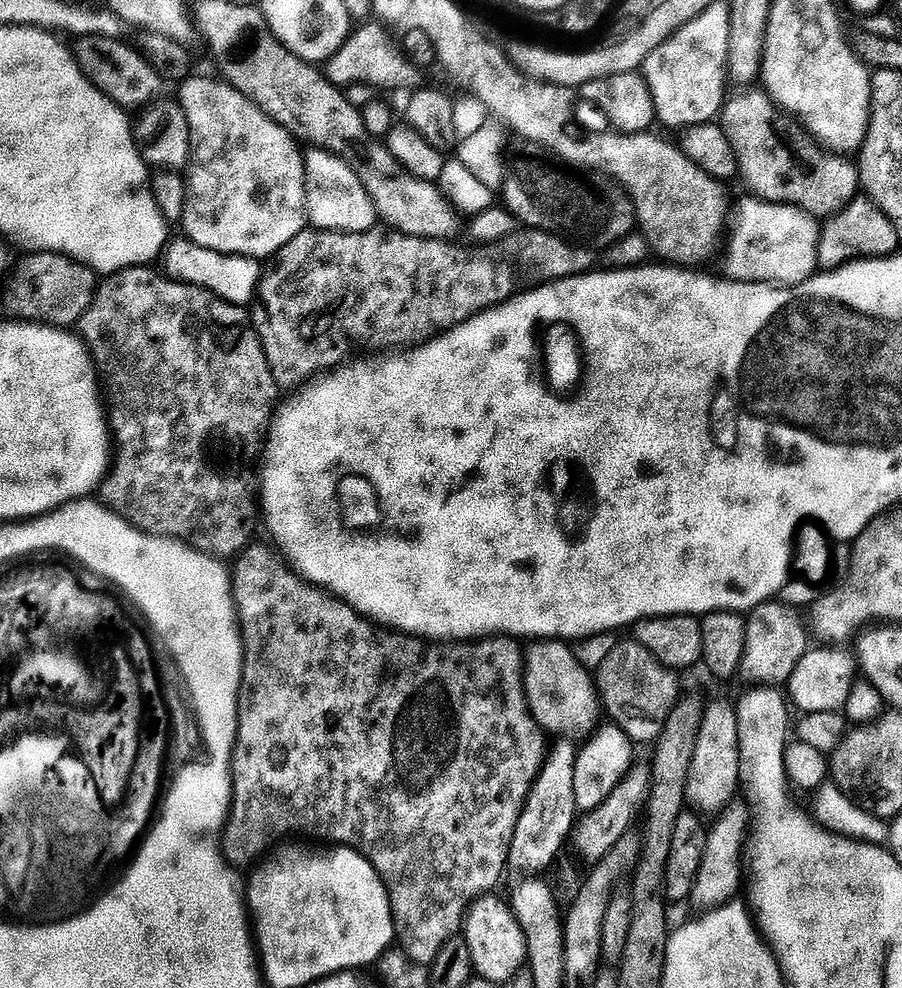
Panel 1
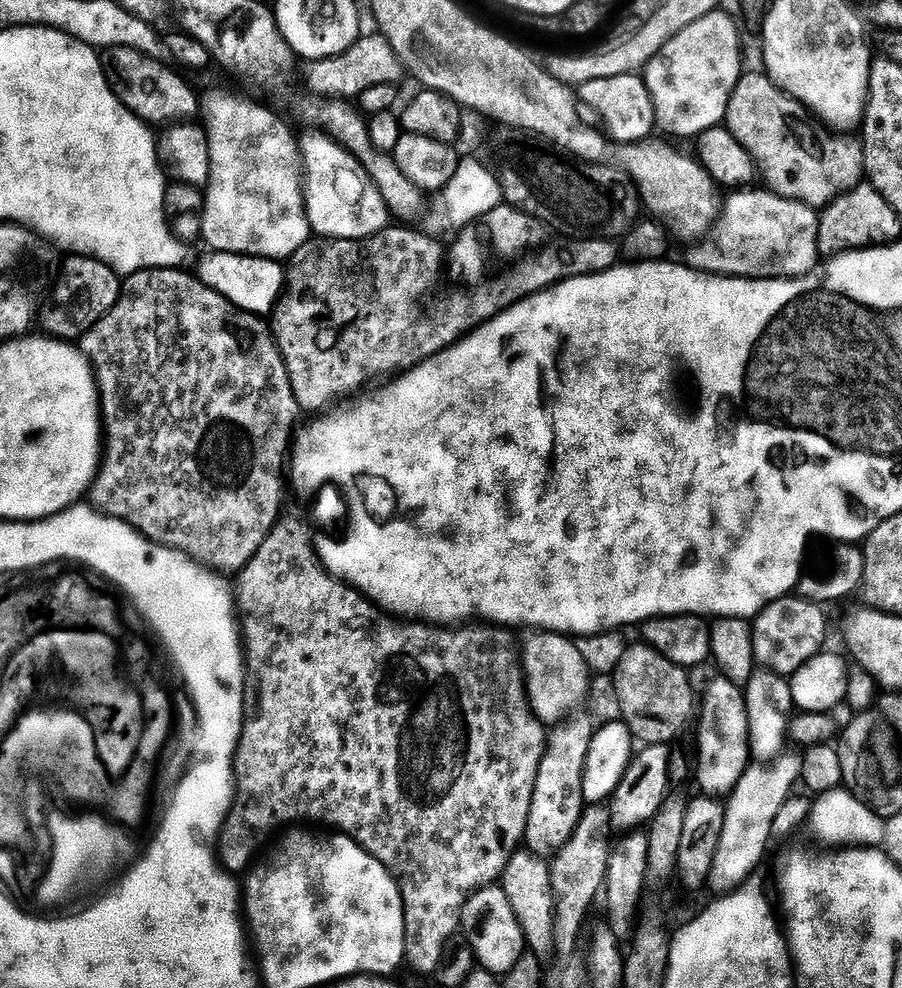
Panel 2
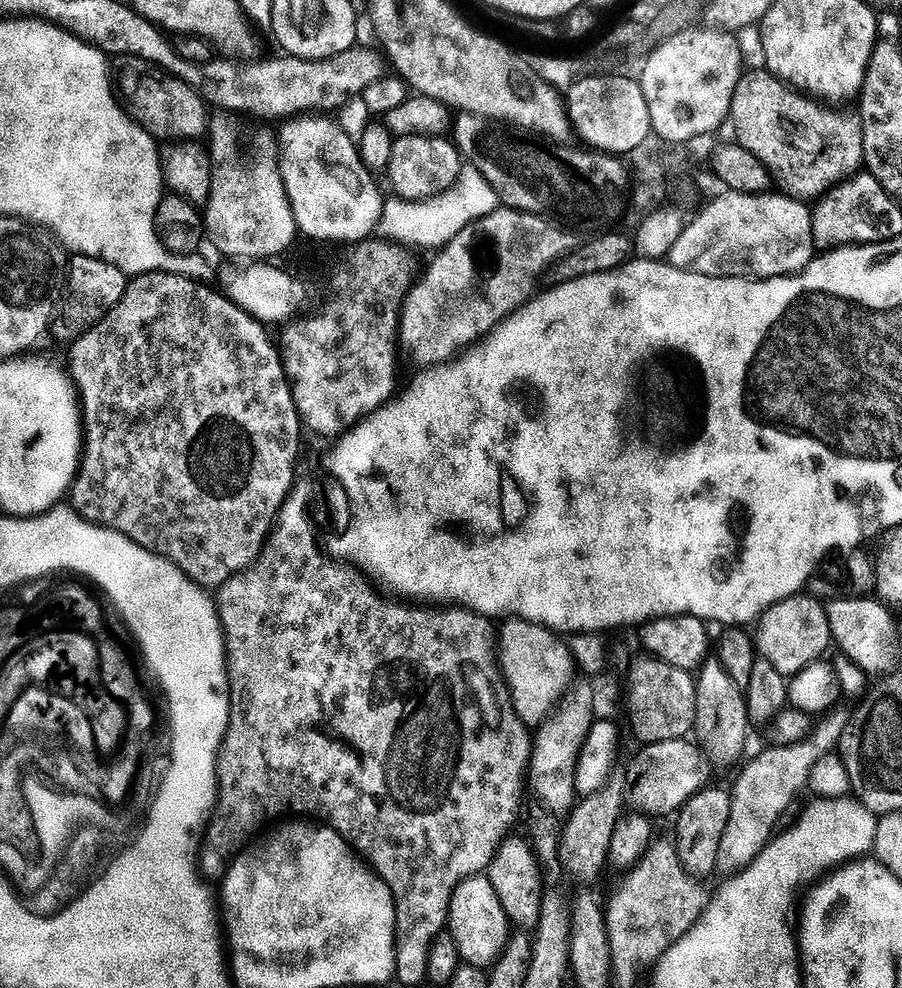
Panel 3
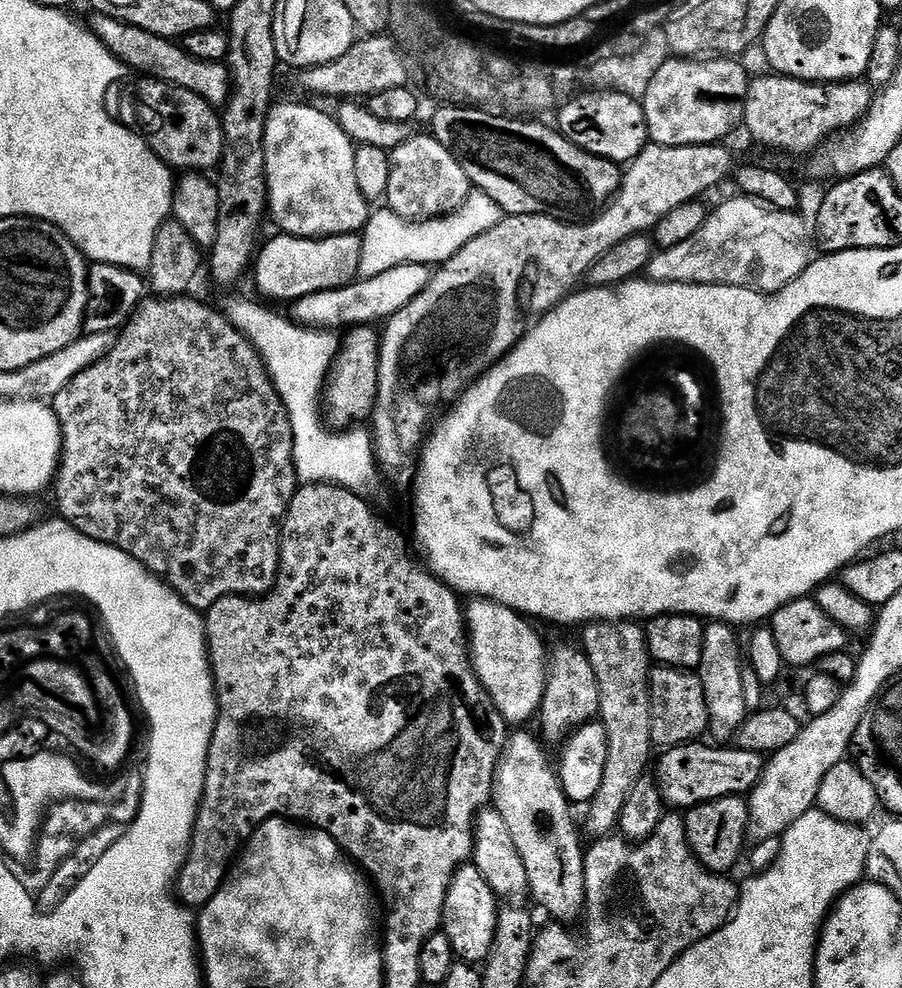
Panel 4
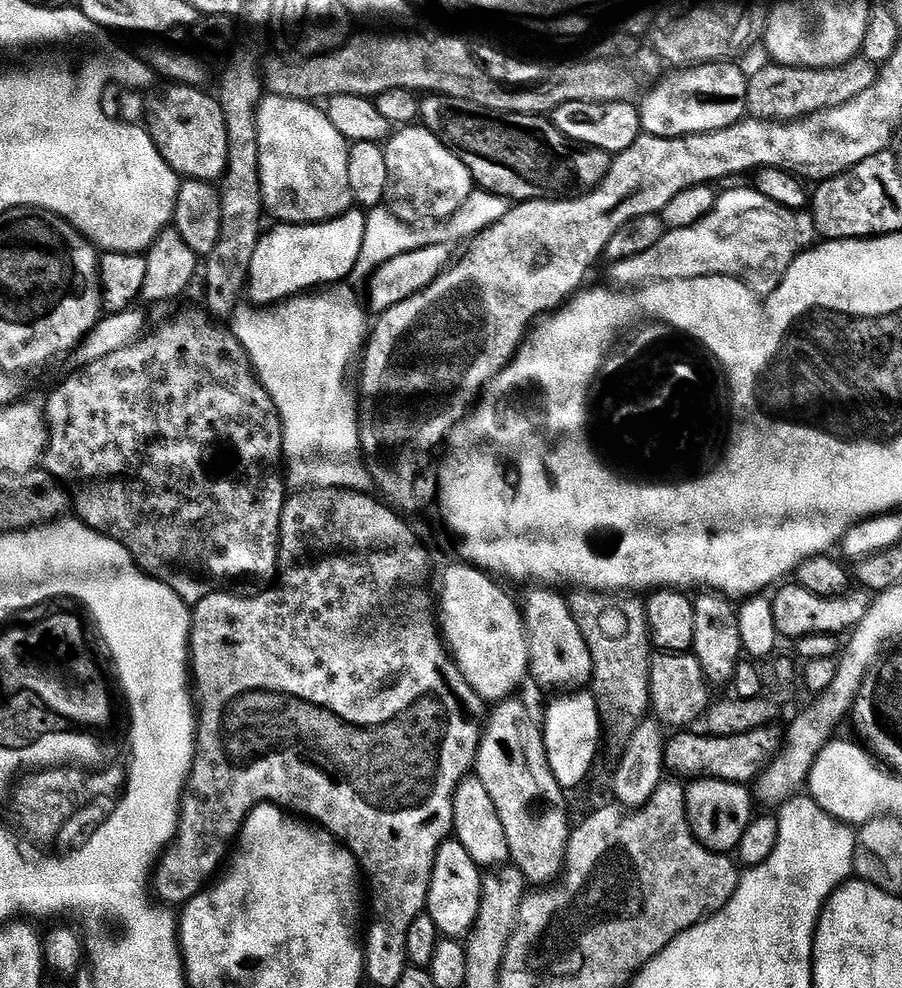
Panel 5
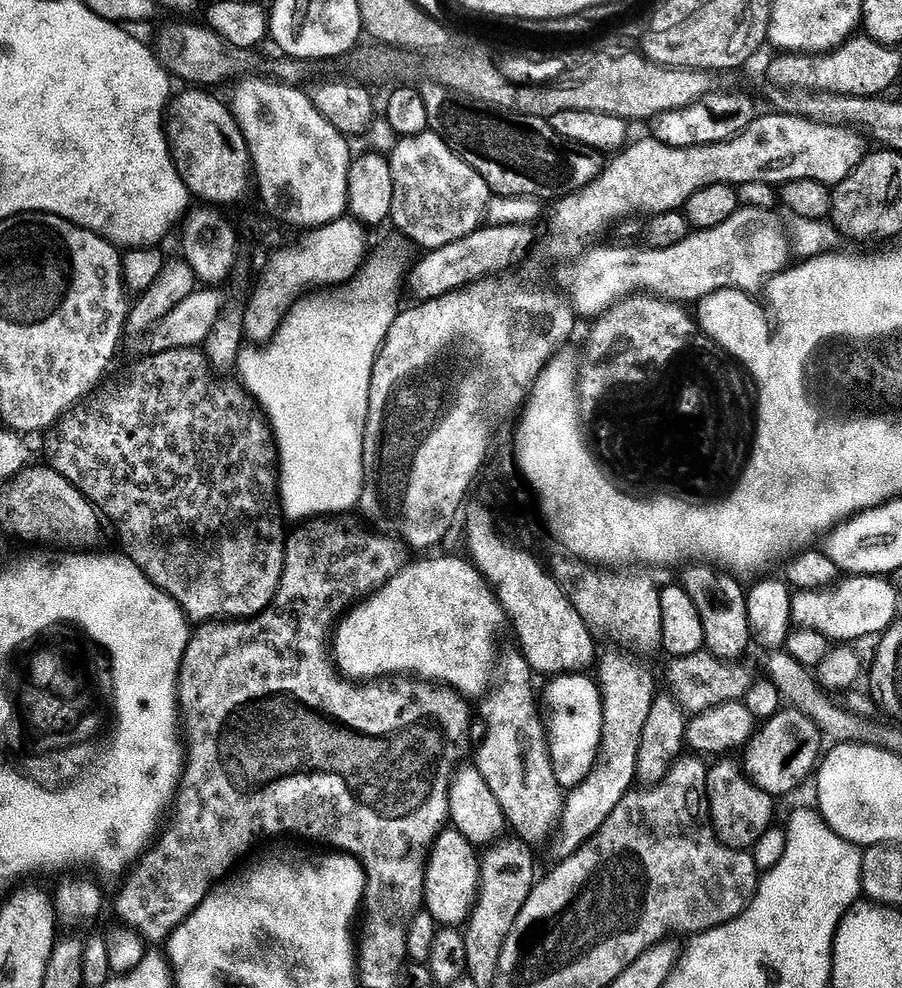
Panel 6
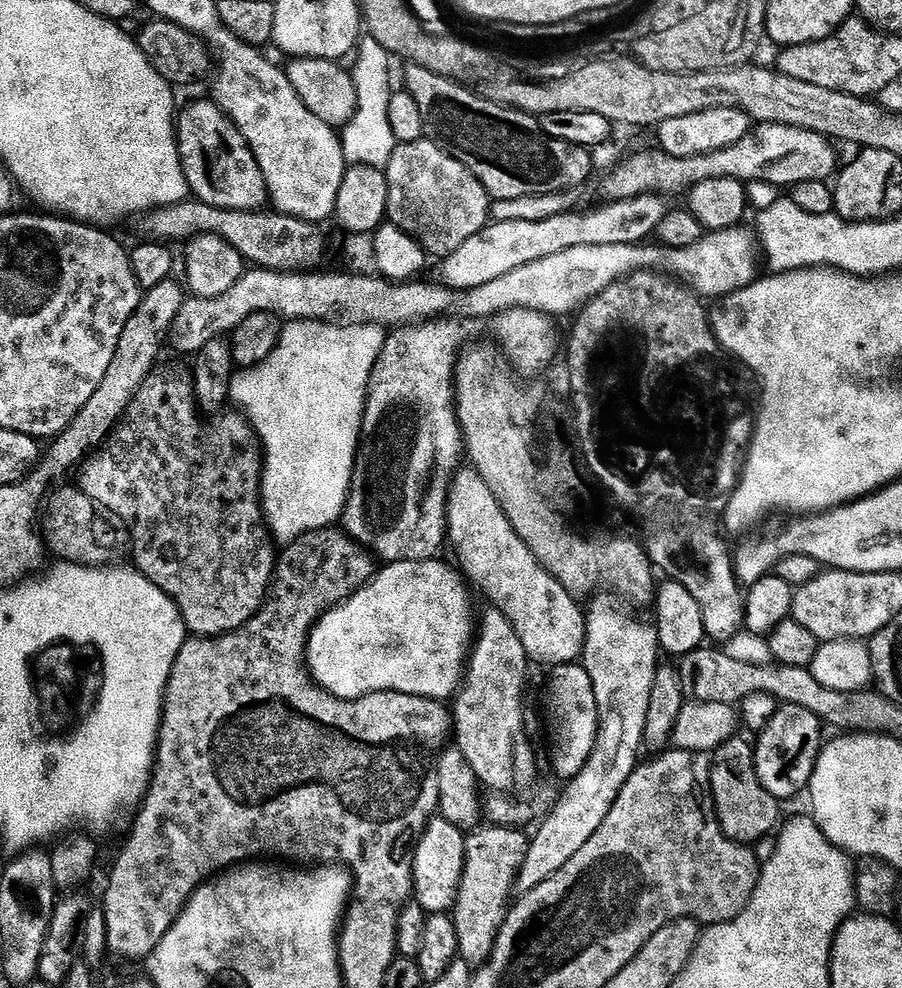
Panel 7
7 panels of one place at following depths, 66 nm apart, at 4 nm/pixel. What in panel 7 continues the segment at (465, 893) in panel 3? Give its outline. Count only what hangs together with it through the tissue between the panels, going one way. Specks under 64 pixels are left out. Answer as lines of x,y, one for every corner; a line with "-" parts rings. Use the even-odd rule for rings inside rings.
443,818
429,820
424,835
414,848
412,860
412,887
415,903
422,905
425,912
451,913
460,893
466,862
466,836
461,829

